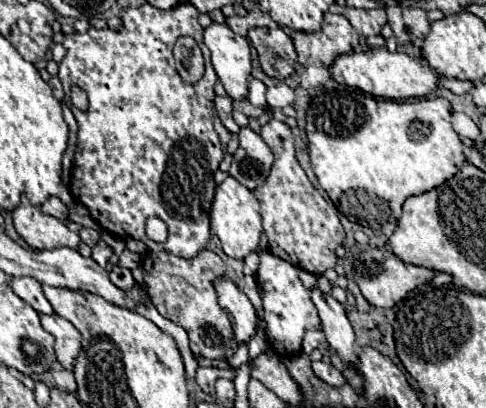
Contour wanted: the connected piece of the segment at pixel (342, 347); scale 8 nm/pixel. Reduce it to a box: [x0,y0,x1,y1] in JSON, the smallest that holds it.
[310,287,358,365]

